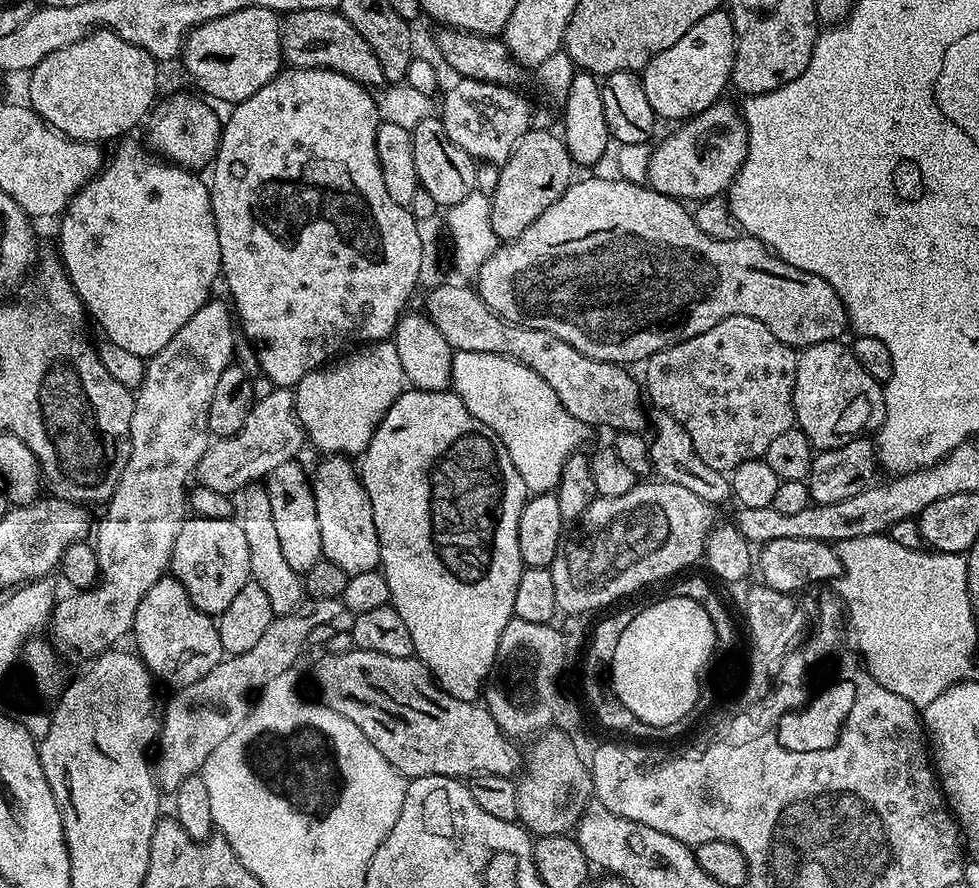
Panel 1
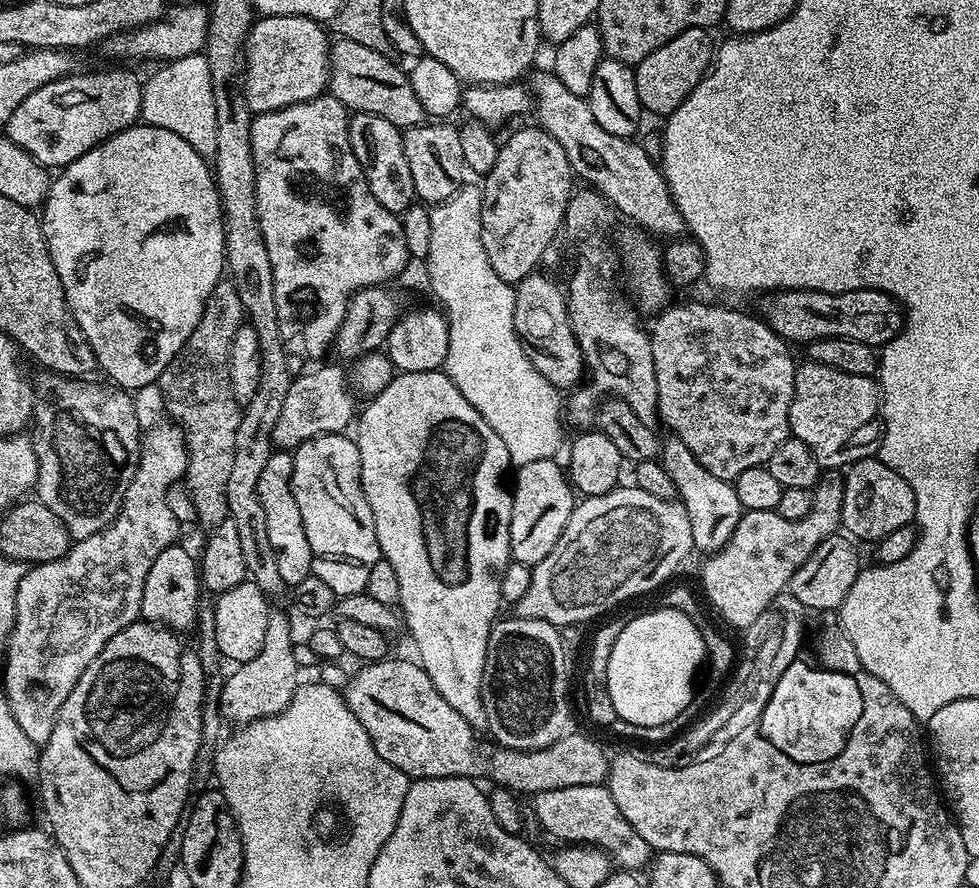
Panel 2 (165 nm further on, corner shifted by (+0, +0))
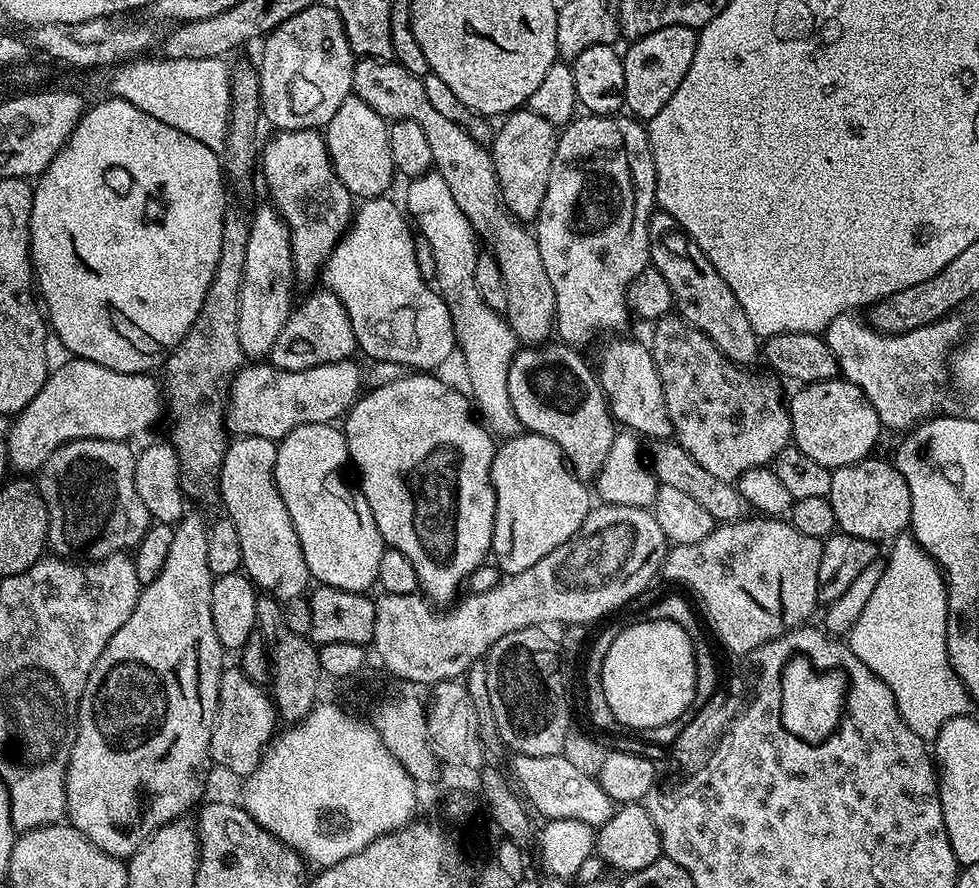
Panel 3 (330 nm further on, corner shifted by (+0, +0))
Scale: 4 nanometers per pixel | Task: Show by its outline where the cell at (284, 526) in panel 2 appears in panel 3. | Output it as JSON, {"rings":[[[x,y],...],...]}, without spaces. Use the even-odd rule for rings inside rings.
{"rings":[[[242,436],[229,443],[220,467],[219,503],[224,504],[225,510],[228,511],[225,512],[227,519],[232,520],[238,530],[238,542],[242,542],[242,568],[248,579],[261,593],[283,602],[304,596],[309,591],[310,573],[306,566],[306,558],[302,554],[302,546],[298,542],[298,530],[294,530],[294,522],[286,510],[286,502],[282,502],[282,494],[278,494],[274,478],[276,445],[275,440],[257,436]]]}

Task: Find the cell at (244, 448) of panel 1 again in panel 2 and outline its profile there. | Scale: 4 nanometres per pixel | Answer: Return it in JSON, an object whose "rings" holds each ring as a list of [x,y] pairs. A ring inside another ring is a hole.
{"rings":[[[343,365],[322,366],[315,372],[299,374],[286,392],[282,411],[278,422],[275,423],[273,443],[284,450],[294,450],[312,437],[321,436],[324,433],[344,432],[355,419],[358,404],[354,400],[350,380]]]}

